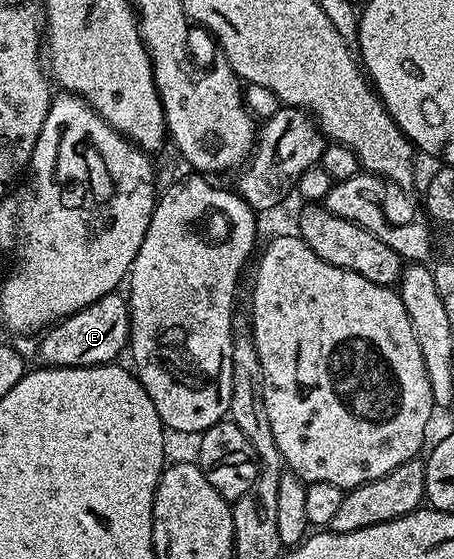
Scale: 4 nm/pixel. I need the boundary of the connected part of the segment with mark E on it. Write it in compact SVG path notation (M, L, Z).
M121 293L104 295L75 314L54 322L44 335L40 362L46 367L102 367L104 363L114 362L129 345L128 298Z

